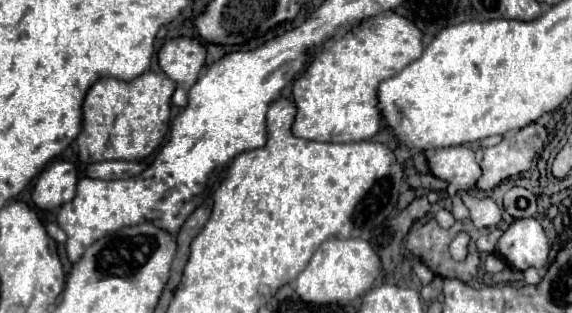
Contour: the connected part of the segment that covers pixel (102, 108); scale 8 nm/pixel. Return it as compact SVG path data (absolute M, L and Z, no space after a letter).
M144 72L142 76L122 82L116 78L100 78L82 104L82 130L76 138L82 164L104 160L146 160L162 144L170 126L170 98L176 84L164 74Z

